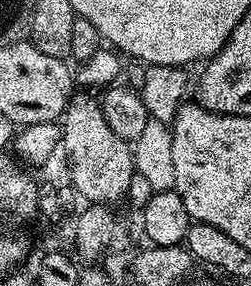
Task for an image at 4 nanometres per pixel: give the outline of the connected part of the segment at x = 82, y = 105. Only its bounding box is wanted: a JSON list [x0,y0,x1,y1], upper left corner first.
[61,91,134,204]

